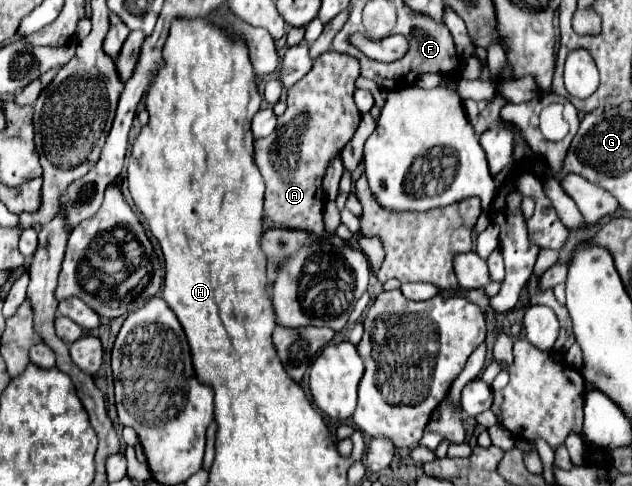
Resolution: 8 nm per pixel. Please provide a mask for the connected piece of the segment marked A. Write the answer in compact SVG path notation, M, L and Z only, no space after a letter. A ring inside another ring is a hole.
M327 52L313 60L313 68L303 76L291 90L287 90L287 110L277 120L275 134L255 140L255 162L265 178L265 214L279 228L307 230L323 240L341 246L341 238L325 238L323 226L323 176L331 158L335 158L345 144L353 138L361 114L353 102L355 78L359 76L359 64L347 54ZM297 112L315 112L313 122L303 120L303 114ZM319 146L333 146L319 148Z

